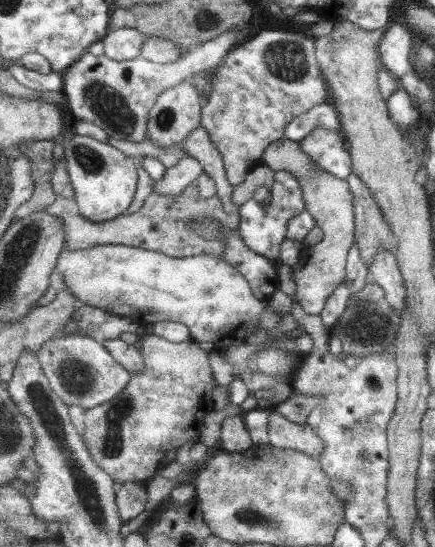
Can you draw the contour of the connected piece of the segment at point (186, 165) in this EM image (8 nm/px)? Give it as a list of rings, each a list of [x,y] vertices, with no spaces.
[[[186,154],[175,163],[175,166],[166,168],[161,180],[155,181],[154,192],[177,196],[191,182],[198,181],[200,174],[203,172],[202,164],[196,158]]]

